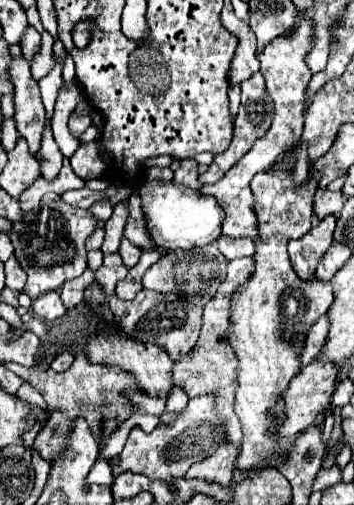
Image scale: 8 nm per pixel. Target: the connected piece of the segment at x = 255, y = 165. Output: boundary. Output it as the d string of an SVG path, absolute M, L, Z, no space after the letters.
M304 16L302 22L298 22L298 32L292 38L280 38L270 42L262 52L258 52L258 60L262 64L260 72L266 78L266 92L274 102L274 120L270 130L256 140L256 144L250 148L250 152L216 184L204 184L202 194L214 196L216 202L224 208L226 218L222 223L222 234L234 238L258 238L258 218L254 214L254 194L250 190L250 182L258 172L272 170L274 164L280 164L286 156L286 152L298 142L302 136L302 124L304 124L304 90L308 86L308 80L312 72L304 64L304 56L310 50L310 36L312 36L312 22Z

